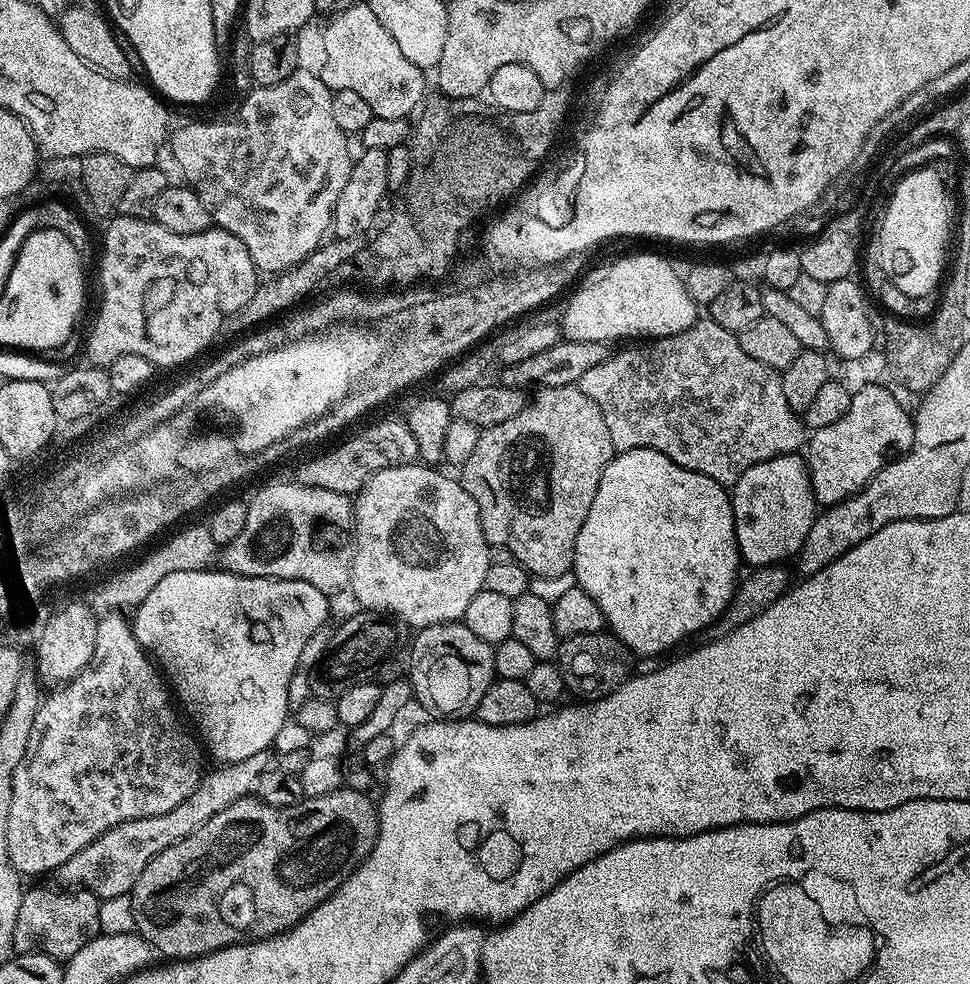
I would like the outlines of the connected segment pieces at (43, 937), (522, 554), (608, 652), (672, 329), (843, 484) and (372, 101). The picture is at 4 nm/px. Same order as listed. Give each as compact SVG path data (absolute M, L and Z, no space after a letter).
M29 887L27 891L25 891L24 897L22 898L22 906L18 906L18 922L14 922L14 949L17 953L23 954L26 952L37 952L38 954L46 954L50 958L54 958L55 960L59 960L61 962L65 962L70 957L76 953L78 950L85 946L88 942L94 939L96 936L101 934L100 926L99 926L99 908L101 899L96 896L93 892L85 892L83 890L60 890L64 892L55 892L52 888L31 888Z
M562 386L561 388L541 387L536 397L529 399L524 405L524 409L514 418L506 418L506 422L498 422L498 426L490 426L481 431L478 438L478 446L474 446L474 454L466 458L462 466L462 483L465 490L474 498L478 506L480 515L480 525L484 531L484 537L488 539L489 545L497 544L506 546L510 550L513 560L517 560L526 571L532 576L542 578L554 578L557 574L566 574L572 571L574 562L574 542L578 542L578 530L582 530L582 522L586 522L586 514L590 514L590 506L594 503L594 494L598 494L598 482L602 482L602 474L606 466L611 462L614 449L610 430L606 430L606 418L602 418L602 410L598 410L598 405L591 398L586 398L578 386Z
M608 630L565 636L561 639L558 653L564 687L569 693L573 692L576 695L573 697L576 698L599 698L610 695L633 675L632 660L634 661L633 653Z
M636 252L633 256L624 256L613 264L604 264L587 273L575 285L574 293L568 300L568 309L562 319L562 332L569 340L578 342L602 342L608 344L612 340L628 342L631 336L644 336L640 338L659 338L678 334L686 330L698 319L698 305L690 298L684 285L683 275L672 269L668 260L655 256L652 252Z
M864 384L852 393L850 410L838 422L815 429L806 440L808 473L816 503L837 504L860 492L887 466L889 460L910 450L914 442L914 420L900 400L880 384Z
M371 3L337 11L332 18L324 32L324 65L318 68L320 81L333 92L354 90L369 104L375 118L411 117L411 112L415 113L426 99L425 69L414 66L402 55L398 42L378 22Z

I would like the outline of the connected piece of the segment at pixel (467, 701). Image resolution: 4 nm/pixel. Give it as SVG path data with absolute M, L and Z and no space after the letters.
M462 622L451 624L431 624L428 628L419 629L412 640L412 660L410 659L410 683L414 699L421 704L428 714L446 720L463 720L471 717L476 711L478 702L482 702L482 694L497 679L494 670L493 645L482 642L478 634L474 634Z

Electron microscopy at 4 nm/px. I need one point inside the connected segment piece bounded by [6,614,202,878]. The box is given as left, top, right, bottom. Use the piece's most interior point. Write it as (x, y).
(106, 748)

